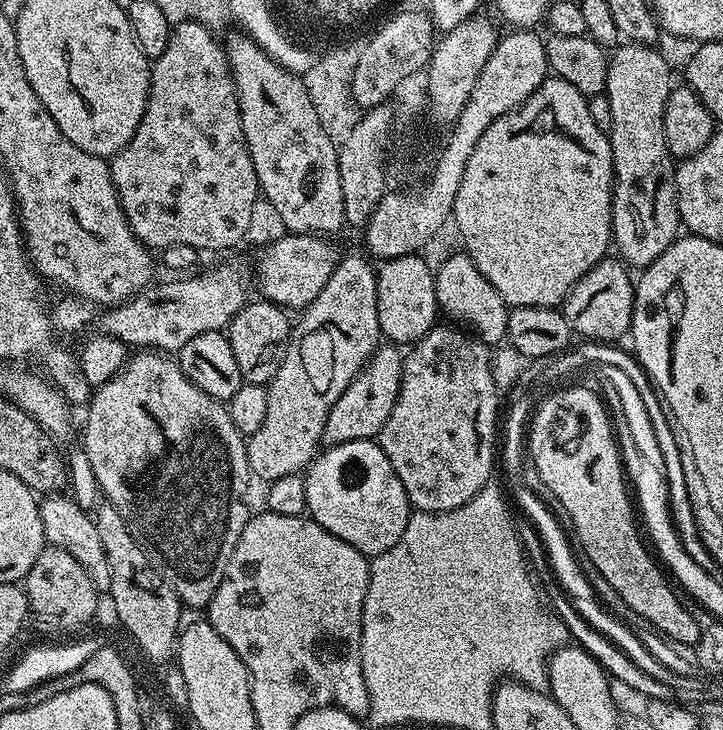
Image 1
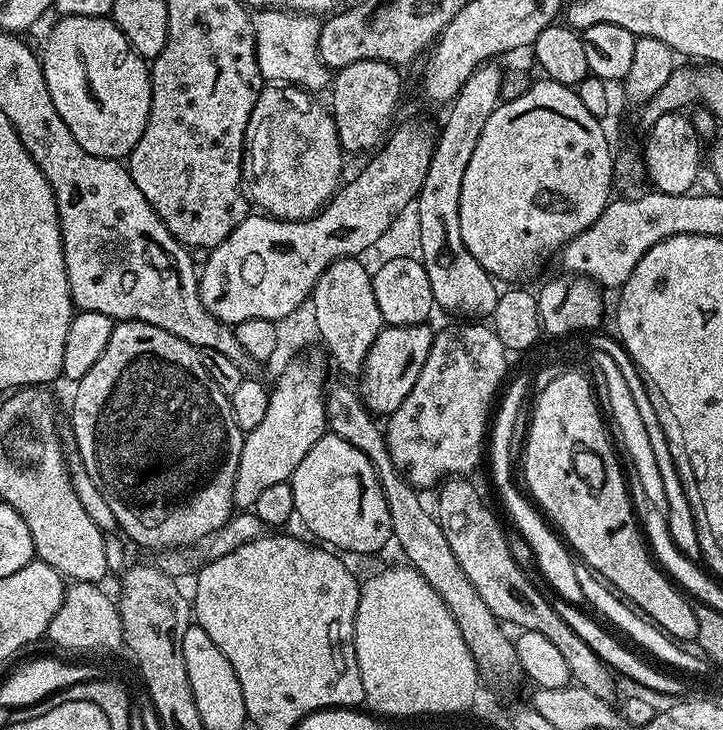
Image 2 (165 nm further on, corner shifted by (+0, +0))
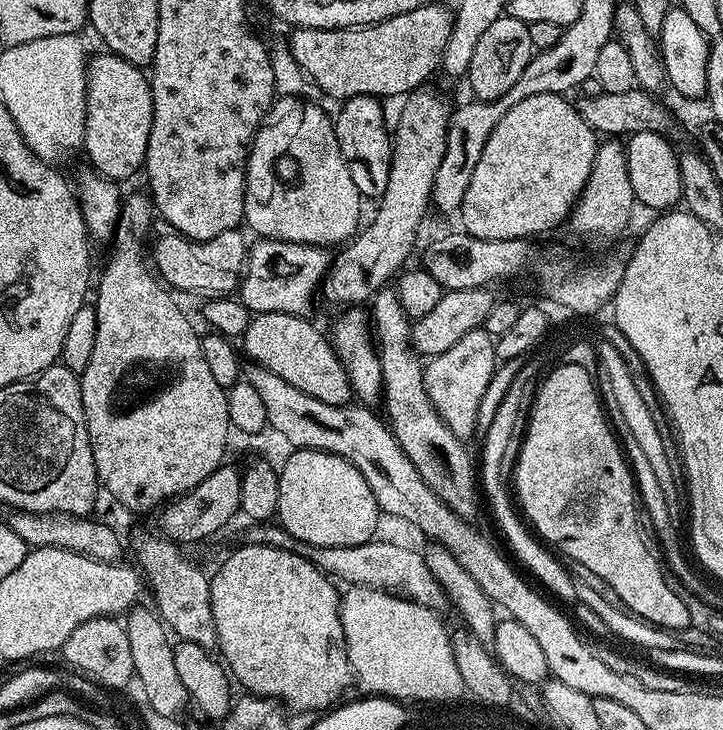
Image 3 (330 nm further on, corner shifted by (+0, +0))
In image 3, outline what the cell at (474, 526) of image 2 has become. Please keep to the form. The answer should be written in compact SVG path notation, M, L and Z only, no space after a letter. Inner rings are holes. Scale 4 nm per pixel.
M385 286L370 301L370 324L374 329L375 350L380 356L382 368L383 415L391 428L398 446L414 462L414 470L422 474L426 486L438 494L438 498L454 514L472 518L476 512L476 492L478 496L478 468L474 456L468 453L469 445L442 422L438 410L430 402L430 394L426 394L424 381L425 361L412 347L413 321L402 310L402 302L396 297L395 287Z

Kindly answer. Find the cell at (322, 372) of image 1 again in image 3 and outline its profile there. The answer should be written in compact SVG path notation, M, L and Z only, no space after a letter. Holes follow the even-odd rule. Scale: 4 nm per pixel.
M228 467L216 468L214 474L210 474L210 478L202 478L198 486L194 486L186 494L176 497L175 500L169 500L167 504L163 505L155 517L157 518L155 527L159 535L180 546L196 544L199 540L214 535L219 528L226 527L235 516L238 516L241 473Z

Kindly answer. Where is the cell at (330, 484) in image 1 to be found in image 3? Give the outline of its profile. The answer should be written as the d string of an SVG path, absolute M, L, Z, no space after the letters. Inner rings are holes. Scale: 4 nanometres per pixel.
M297 448L279 469L278 524L296 540L314 547L354 547L377 535L376 523L382 520L380 507L366 486L366 478L349 460L329 452Z

